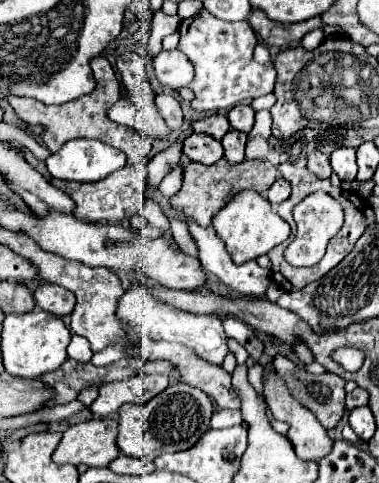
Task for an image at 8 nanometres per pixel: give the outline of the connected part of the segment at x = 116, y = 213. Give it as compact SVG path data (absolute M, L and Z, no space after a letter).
M126 165L120 171L114 171L112 175L96 183L68 183L62 179L50 179L50 183L72 197L72 201L76 203L74 215L78 219L94 223L120 223L124 219L130 219L132 215L136 215L136 201L146 191L146 179L140 177L130 165Z

